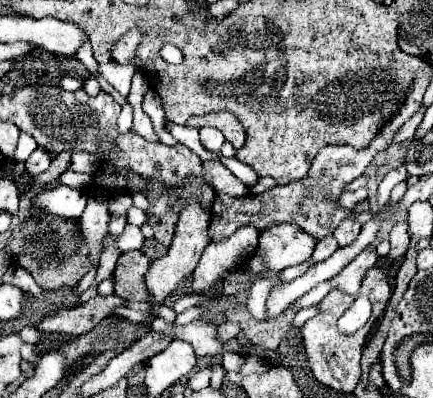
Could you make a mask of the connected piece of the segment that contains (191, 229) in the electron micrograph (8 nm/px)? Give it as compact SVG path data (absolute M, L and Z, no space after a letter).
M192 201L192 203L186 203L184 205L184 211L180 211L180 219L176 223L176 233L172 237L172 243L168 247L168 253L156 261L152 261L148 273L146 273L146 285L148 285L148 291L152 295L152 301L150 305L156 307L156 305L162 305L164 299L176 289L180 287L182 279L186 275L190 275L196 265L198 265L198 259L204 251L204 247L210 243L210 237L208 237L208 223L210 223L210 213L200 207L200 203Z

